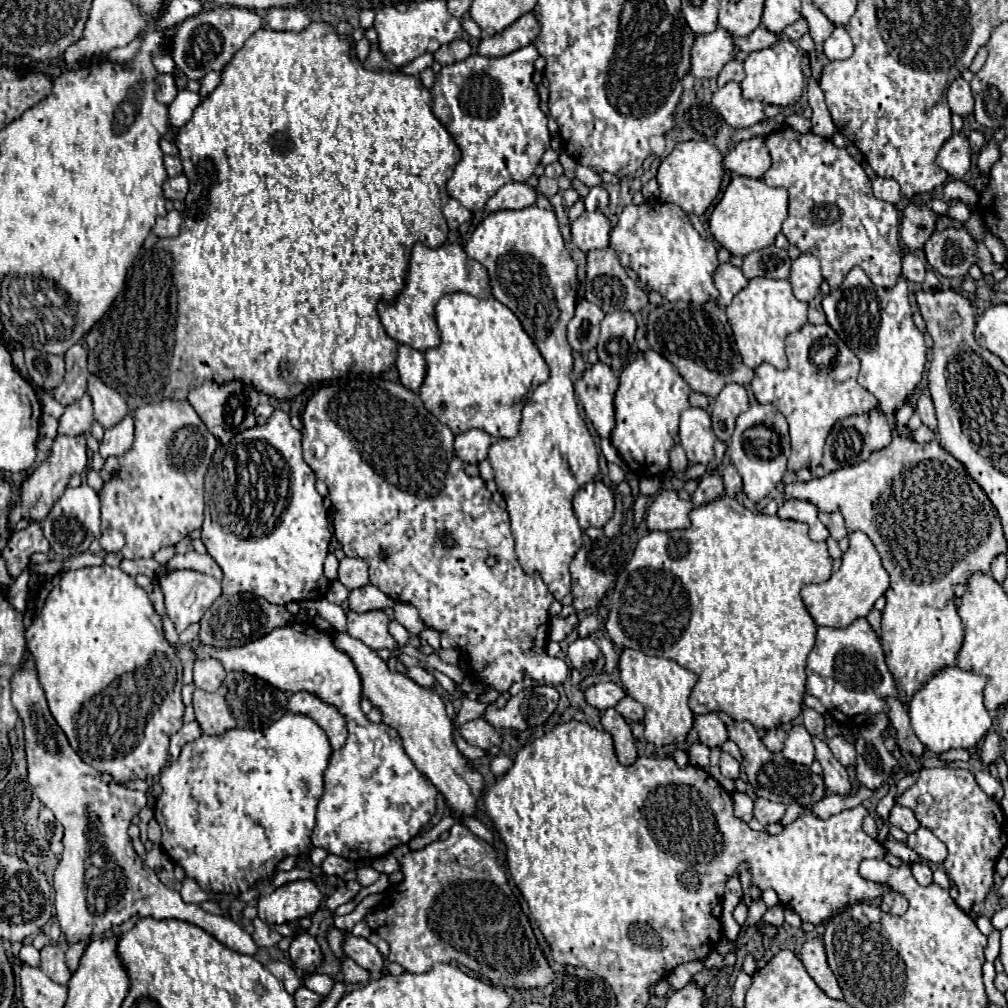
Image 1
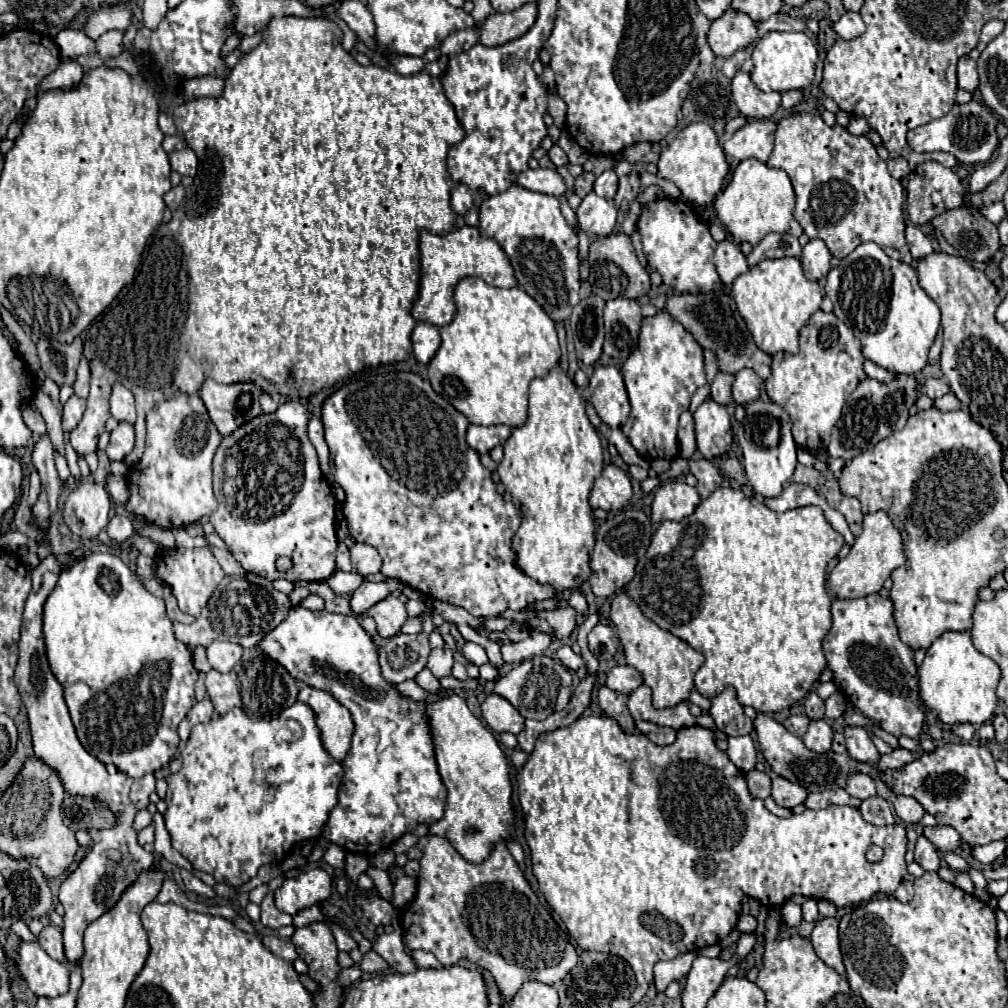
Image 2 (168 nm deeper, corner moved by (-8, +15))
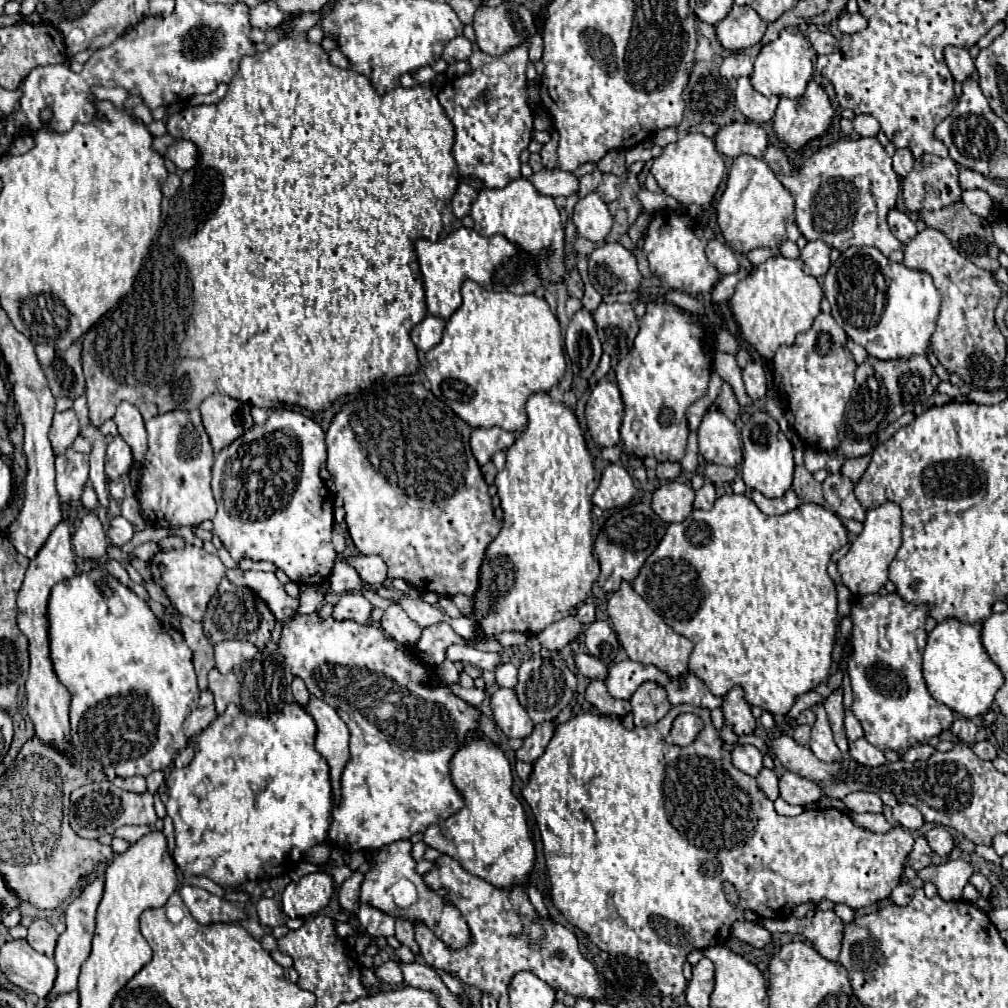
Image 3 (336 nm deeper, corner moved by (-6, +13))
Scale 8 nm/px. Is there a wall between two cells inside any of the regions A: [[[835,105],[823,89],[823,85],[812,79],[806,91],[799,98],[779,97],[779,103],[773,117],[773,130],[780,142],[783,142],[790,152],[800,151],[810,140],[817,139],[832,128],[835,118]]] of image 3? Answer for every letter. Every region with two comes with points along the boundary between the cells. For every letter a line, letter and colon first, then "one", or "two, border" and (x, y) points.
A: one

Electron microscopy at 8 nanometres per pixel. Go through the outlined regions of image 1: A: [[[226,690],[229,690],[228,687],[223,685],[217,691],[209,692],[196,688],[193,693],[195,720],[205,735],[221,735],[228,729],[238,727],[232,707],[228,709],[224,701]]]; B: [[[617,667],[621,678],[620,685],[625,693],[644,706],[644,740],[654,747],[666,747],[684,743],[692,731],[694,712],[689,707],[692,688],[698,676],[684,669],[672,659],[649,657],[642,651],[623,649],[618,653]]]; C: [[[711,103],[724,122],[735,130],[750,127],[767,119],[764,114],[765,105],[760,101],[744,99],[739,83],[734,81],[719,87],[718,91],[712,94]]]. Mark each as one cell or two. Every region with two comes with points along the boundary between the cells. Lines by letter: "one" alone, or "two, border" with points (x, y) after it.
A: one
B: one
C: one

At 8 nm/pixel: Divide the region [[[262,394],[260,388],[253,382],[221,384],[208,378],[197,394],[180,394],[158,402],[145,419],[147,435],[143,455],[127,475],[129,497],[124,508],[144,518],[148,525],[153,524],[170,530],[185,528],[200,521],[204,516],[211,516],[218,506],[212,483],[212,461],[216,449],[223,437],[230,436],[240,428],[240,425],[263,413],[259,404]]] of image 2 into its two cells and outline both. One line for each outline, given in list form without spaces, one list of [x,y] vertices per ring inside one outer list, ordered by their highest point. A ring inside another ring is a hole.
[[[212,378],[205,380],[199,392],[210,421],[222,437],[263,413],[259,404],[262,394],[253,382],[221,384]]]
[[[199,393],[180,394],[158,402],[148,412],[145,425],[147,427],[145,450],[138,464],[127,475],[129,497],[124,508],[144,518],[148,525],[153,524],[170,530],[185,528],[189,524],[200,521],[204,516],[211,516],[218,506],[213,491],[212,461],[223,437],[210,421],[206,405],[202,402]]]

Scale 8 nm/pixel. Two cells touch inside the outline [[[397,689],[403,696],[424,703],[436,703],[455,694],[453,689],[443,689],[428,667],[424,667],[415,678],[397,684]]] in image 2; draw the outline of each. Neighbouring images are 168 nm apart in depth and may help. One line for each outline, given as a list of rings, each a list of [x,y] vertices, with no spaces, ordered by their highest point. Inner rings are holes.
[[[424,667],[422,671],[415,676],[415,679],[418,681],[418,684],[422,686],[422,688],[425,688],[425,690],[438,692],[443,689],[439,680],[436,679],[436,676],[432,674],[432,671],[430,671],[428,667]]]
[[[415,678],[397,684],[397,689],[403,696],[412,698],[412,700],[423,701],[424,703],[436,703],[455,694],[454,690],[450,688],[445,688],[438,692],[425,690]]]

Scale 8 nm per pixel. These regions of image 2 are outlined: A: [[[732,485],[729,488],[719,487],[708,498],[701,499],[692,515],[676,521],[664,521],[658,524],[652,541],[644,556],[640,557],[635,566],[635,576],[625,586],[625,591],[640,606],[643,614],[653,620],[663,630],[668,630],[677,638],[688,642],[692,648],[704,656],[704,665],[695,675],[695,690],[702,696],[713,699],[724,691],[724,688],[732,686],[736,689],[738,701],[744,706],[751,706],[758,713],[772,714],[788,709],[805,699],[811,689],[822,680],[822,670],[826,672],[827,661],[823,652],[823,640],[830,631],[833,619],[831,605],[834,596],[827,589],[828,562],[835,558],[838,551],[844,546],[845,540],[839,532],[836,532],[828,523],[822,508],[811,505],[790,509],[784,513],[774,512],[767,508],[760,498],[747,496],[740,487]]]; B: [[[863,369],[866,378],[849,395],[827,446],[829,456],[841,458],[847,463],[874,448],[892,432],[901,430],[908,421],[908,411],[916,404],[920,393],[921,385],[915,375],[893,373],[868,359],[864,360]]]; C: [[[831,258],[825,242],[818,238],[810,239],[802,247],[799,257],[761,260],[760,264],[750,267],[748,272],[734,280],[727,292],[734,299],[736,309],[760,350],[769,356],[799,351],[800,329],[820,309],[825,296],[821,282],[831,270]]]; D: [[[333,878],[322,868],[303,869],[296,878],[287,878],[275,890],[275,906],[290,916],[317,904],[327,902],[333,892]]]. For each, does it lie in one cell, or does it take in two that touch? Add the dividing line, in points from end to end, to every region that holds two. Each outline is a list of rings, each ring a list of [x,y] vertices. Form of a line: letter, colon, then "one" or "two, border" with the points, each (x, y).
A: one
B: two, border (895, 373), (891, 379), (885, 382), (869, 376), (866, 377)
C: two, border (799, 257), (803, 273), (809, 279), (820, 282)
D: one

